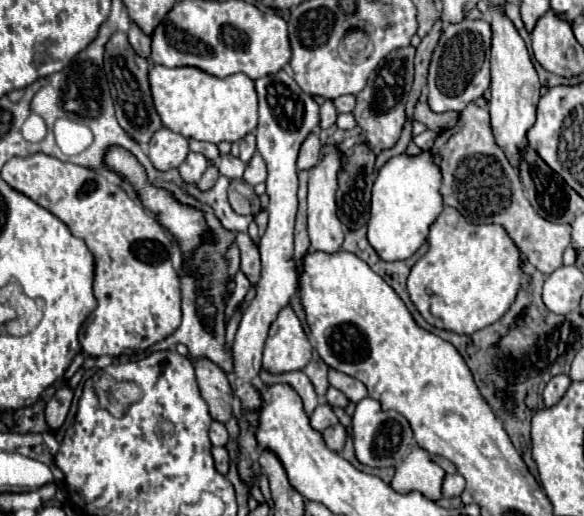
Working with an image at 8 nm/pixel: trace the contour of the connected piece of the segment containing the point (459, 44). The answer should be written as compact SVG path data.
M463 20L443 28L429 66L429 106L433 112L463 110L469 102L483 96L489 88L489 42L491 26L487 20Z

